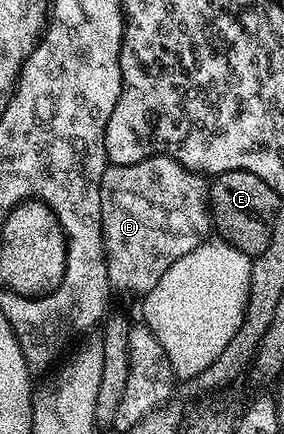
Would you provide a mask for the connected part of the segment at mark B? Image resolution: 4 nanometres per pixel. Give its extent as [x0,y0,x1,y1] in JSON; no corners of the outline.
[101,157,211,294]

